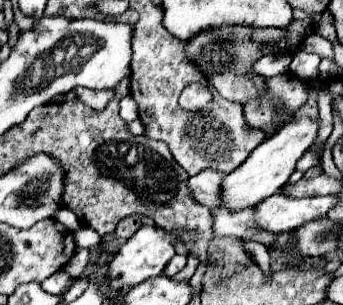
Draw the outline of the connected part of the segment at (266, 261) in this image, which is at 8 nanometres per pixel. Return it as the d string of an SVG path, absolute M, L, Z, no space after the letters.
M245 243L245 249L252 255L254 261L261 267L264 274L269 277L271 274L270 257L268 249L261 243Z

